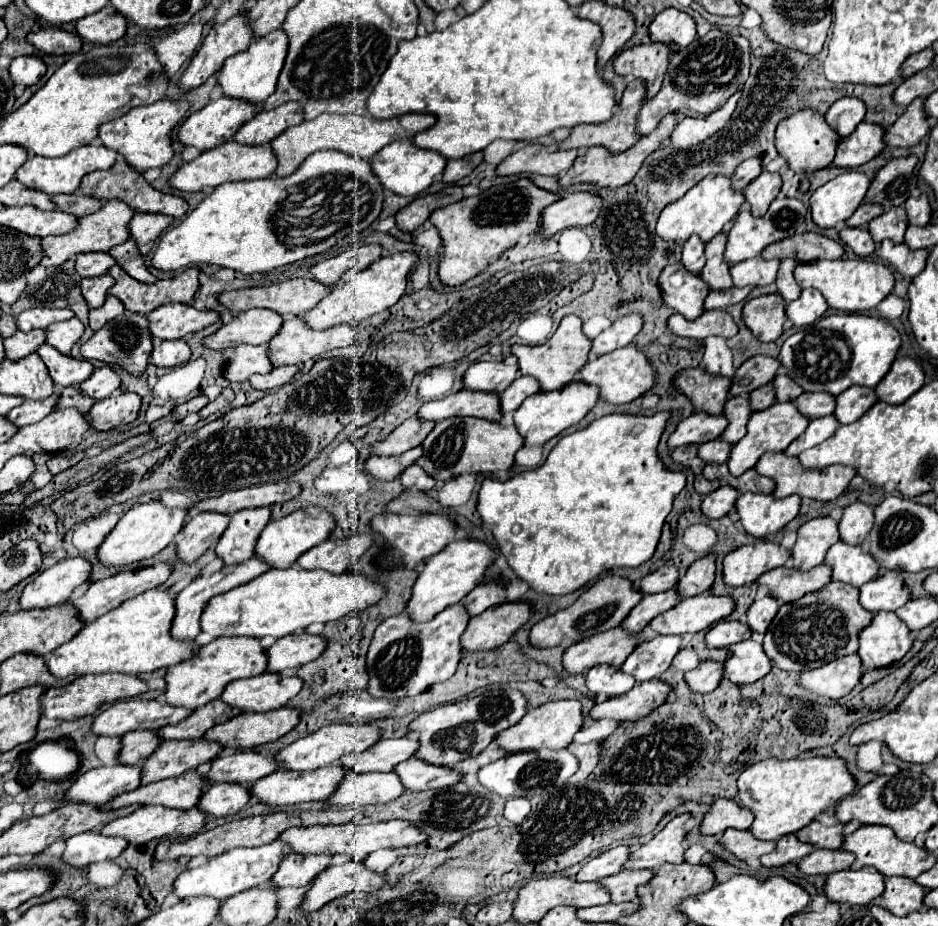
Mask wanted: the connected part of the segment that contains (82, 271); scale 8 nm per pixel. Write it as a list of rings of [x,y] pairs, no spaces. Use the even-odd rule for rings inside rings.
[[[85,252],[77,256],[75,270],[81,278],[95,278],[105,274],[113,264],[115,260],[105,252]]]

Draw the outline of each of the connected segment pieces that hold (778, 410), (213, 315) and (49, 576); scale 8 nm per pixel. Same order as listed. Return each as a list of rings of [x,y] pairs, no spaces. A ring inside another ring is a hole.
[[[783,402],[783,404],[773,404],[773,408],[755,412],[749,420],[749,432],[745,434],[745,438],[741,438],[729,456],[729,472],[733,476],[741,476],[745,470],[755,468],[757,460],[765,454],[765,452],[783,452],[795,438],[799,438],[809,426],[809,418],[805,414],[801,414],[795,406],[795,402]]]
[[[165,304],[147,314],[149,334],[159,340],[177,340],[199,332],[219,318],[217,312],[201,312],[185,304]]]
[[[83,556],[67,558],[53,568],[43,570],[29,582],[21,594],[19,608],[51,608],[69,600],[71,592],[83,584],[91,574],[91,562]]]

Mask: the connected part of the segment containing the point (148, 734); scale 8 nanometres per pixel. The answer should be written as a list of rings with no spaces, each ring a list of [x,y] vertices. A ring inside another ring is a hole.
[[[135,730],[125,734],[121,744],[123,744],[119,752],[121,764],[143,764],[161,744],[161,738],[157,736],[155,730]]]

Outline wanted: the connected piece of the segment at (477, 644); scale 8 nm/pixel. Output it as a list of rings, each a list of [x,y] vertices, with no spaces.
[[[505,602],[473,616],[461,636],[461,646],[467,652],[493,650],[505,644],[531,618],[531,604]]]

